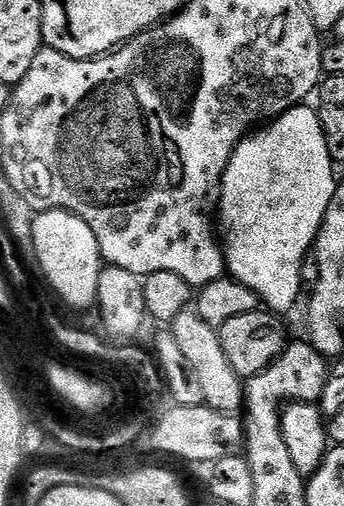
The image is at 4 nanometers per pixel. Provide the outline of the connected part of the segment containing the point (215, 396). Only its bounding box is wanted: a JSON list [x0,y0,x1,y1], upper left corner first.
[172,309,246,416]

